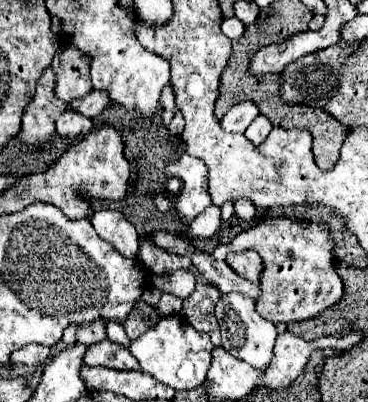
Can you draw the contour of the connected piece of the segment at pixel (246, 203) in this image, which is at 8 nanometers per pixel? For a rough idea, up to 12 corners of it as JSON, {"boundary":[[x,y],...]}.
{"boundary":[[243,197],[235,203],[235,213],[253,223],[255,205]]}

